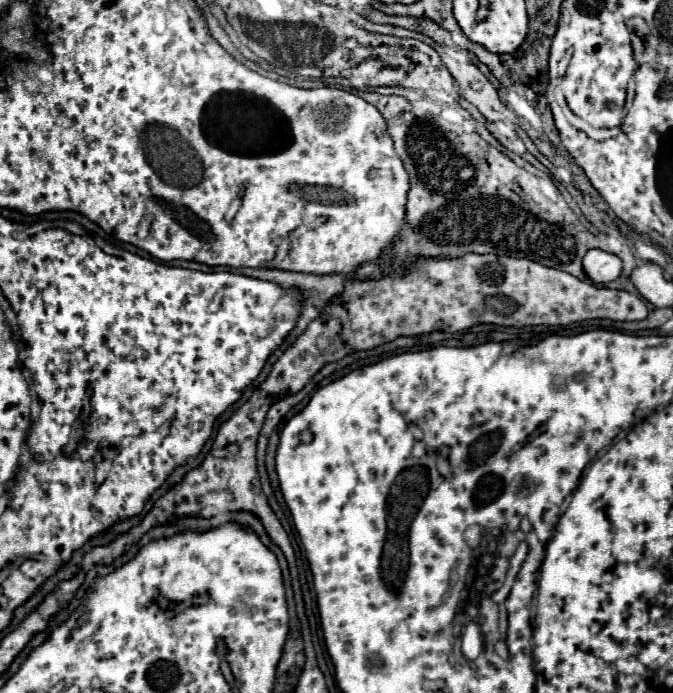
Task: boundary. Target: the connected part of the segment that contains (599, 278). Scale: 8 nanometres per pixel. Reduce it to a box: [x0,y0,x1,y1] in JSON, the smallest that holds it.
[584,249,622,283]

